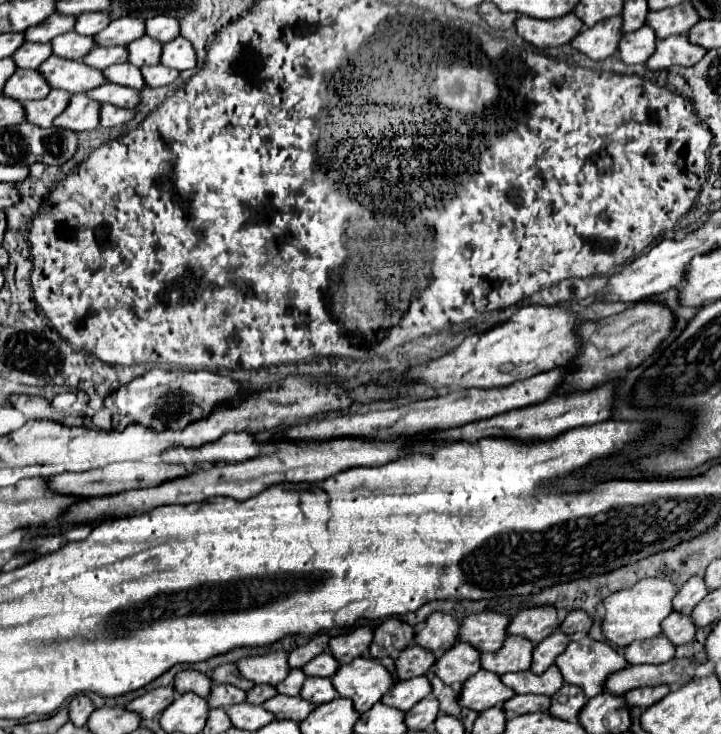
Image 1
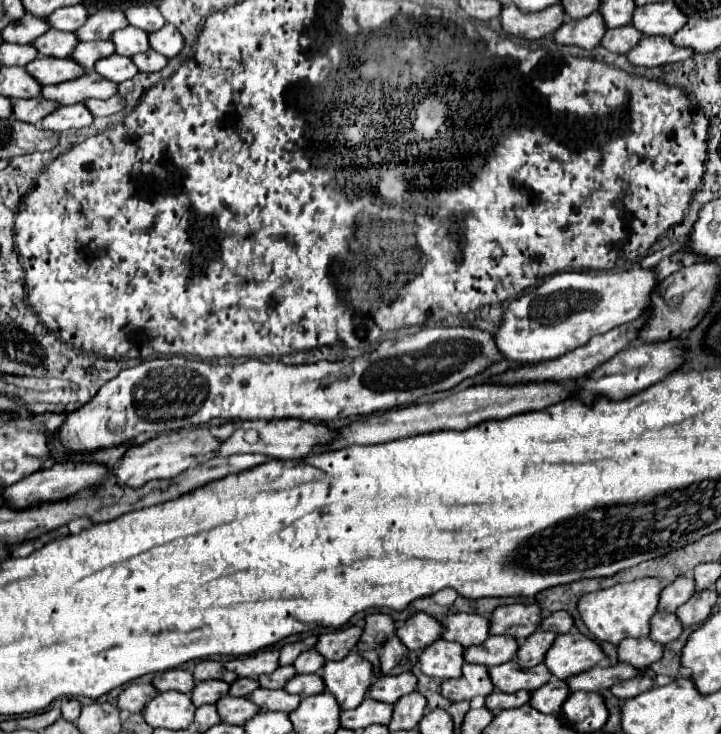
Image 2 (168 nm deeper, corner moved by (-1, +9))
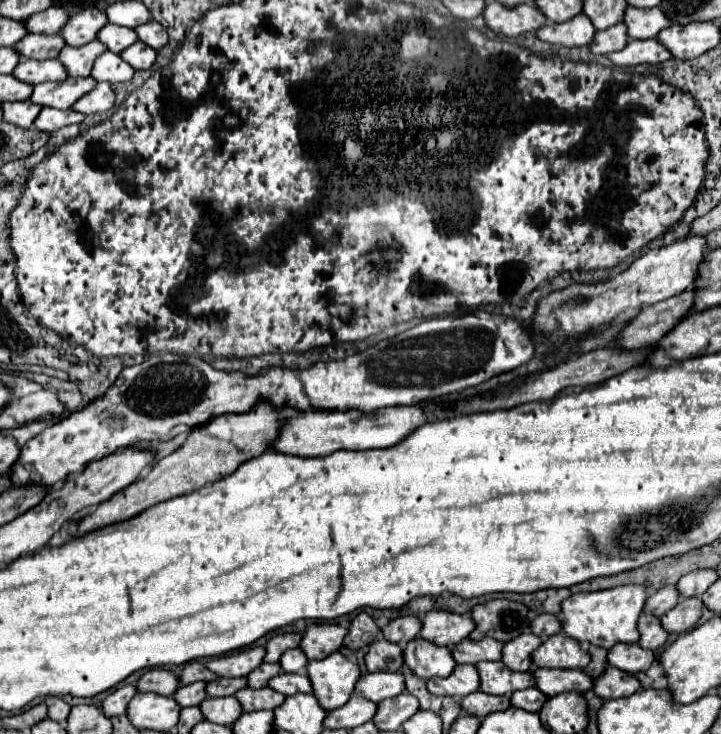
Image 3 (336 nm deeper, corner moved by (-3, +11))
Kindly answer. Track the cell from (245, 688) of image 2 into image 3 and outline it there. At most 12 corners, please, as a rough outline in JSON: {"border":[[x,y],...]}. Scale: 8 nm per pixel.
{"border":[[244,677],[216,679],[206,685],[210,697],[228,697],[246,687]]}

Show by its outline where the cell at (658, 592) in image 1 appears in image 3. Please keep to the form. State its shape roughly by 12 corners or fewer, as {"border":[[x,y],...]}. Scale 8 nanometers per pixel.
{"border":[[642,585],[574,593],[562,631],[610,649],[636,643]]}

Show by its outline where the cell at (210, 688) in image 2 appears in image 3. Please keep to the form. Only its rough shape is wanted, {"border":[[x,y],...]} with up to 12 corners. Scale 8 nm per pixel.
{"border":[[206,681],[176,689],[180,707],[194,707],[206,699]]}

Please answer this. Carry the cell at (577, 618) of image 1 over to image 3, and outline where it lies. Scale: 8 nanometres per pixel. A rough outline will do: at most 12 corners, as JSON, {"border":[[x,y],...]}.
{"border":[[550,613],[536,615],[530,631],[546,639],[560,631],[560,621]]}

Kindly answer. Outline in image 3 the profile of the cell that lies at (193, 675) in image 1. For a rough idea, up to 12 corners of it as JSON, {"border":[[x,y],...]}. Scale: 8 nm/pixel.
{"border":[[148,669],[138,679],[138,693],[172,697],[178,677],[166,669]]}

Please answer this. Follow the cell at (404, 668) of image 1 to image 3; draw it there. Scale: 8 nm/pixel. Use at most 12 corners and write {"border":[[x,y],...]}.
{"border":[[376,639],[364,655],[366,669],[398,671],[402,647]]}

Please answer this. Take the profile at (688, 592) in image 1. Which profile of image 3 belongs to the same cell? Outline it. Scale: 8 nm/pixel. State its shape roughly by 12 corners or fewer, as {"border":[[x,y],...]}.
{"border":[[666,585],[646,599],[644,613],[662,617],[678,603],[676,587]]}

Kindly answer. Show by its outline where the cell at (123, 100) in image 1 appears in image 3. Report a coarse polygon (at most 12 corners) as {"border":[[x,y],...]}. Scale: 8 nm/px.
{"border":[[92,77],[34,85],[30,101],[70,109],[96,81]]}

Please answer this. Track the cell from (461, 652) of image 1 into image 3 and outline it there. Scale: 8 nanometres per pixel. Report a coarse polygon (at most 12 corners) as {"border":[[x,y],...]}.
{"border":[[420,637],[404,647],[404,663],[420,679],[448,677],[448,647]]}

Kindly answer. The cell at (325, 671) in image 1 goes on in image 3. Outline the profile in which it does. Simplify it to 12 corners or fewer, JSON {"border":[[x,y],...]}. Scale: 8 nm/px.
{"border":[[288,649],[278,663],[286,673],[302,673],[308,659]]}

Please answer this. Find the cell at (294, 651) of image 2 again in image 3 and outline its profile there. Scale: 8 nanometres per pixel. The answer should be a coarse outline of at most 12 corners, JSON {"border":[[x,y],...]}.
{"border":[[298,633],[274,635],[264,645],[264,661],[276,663],[300,645]]}

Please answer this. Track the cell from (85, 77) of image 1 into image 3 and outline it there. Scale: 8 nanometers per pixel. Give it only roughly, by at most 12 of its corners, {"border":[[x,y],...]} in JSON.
{"border":[[20,59],[12,75],[28,85],[64,81],[58,59]]}

